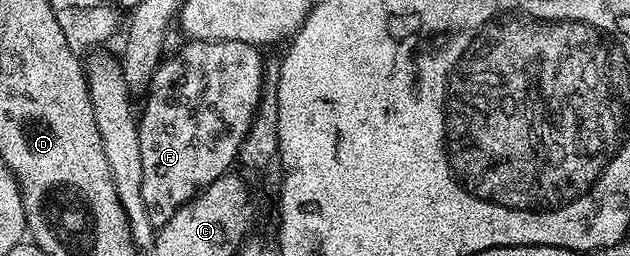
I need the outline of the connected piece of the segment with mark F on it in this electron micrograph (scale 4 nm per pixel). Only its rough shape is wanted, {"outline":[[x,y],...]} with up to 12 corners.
{"outline":[[189,39],[139,117],[159,229],[229,175],[266,56]]}

